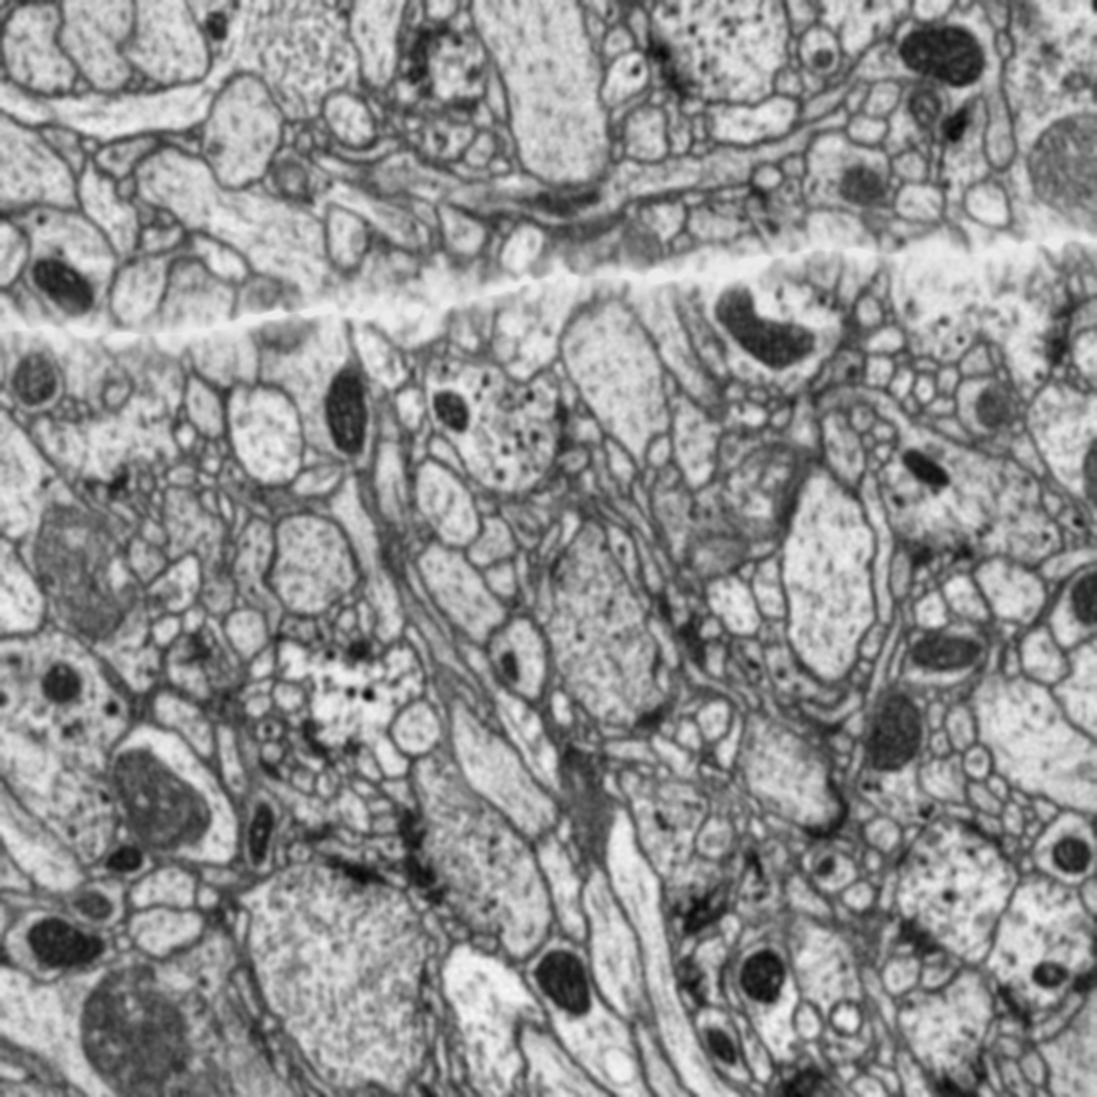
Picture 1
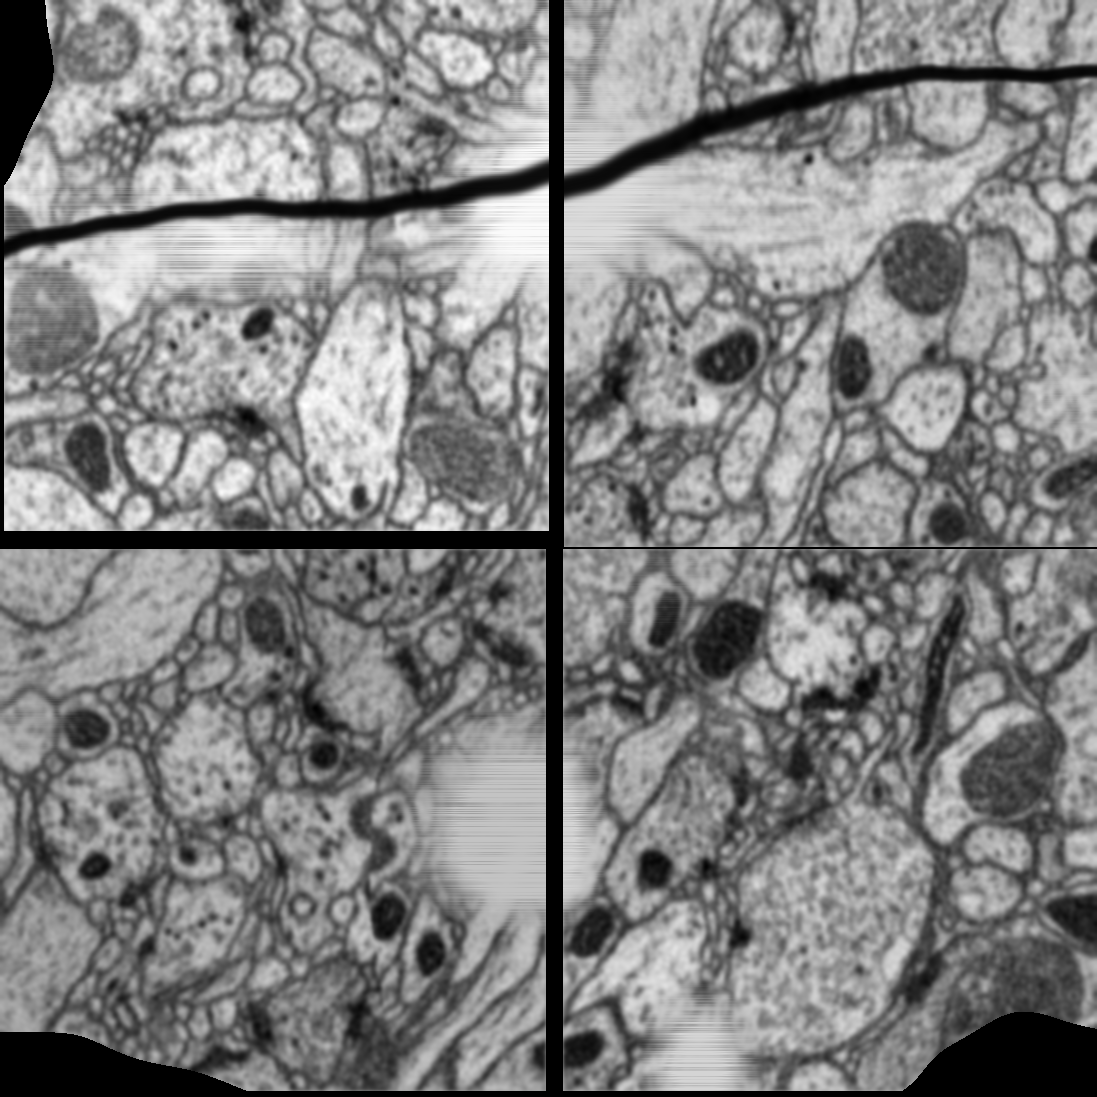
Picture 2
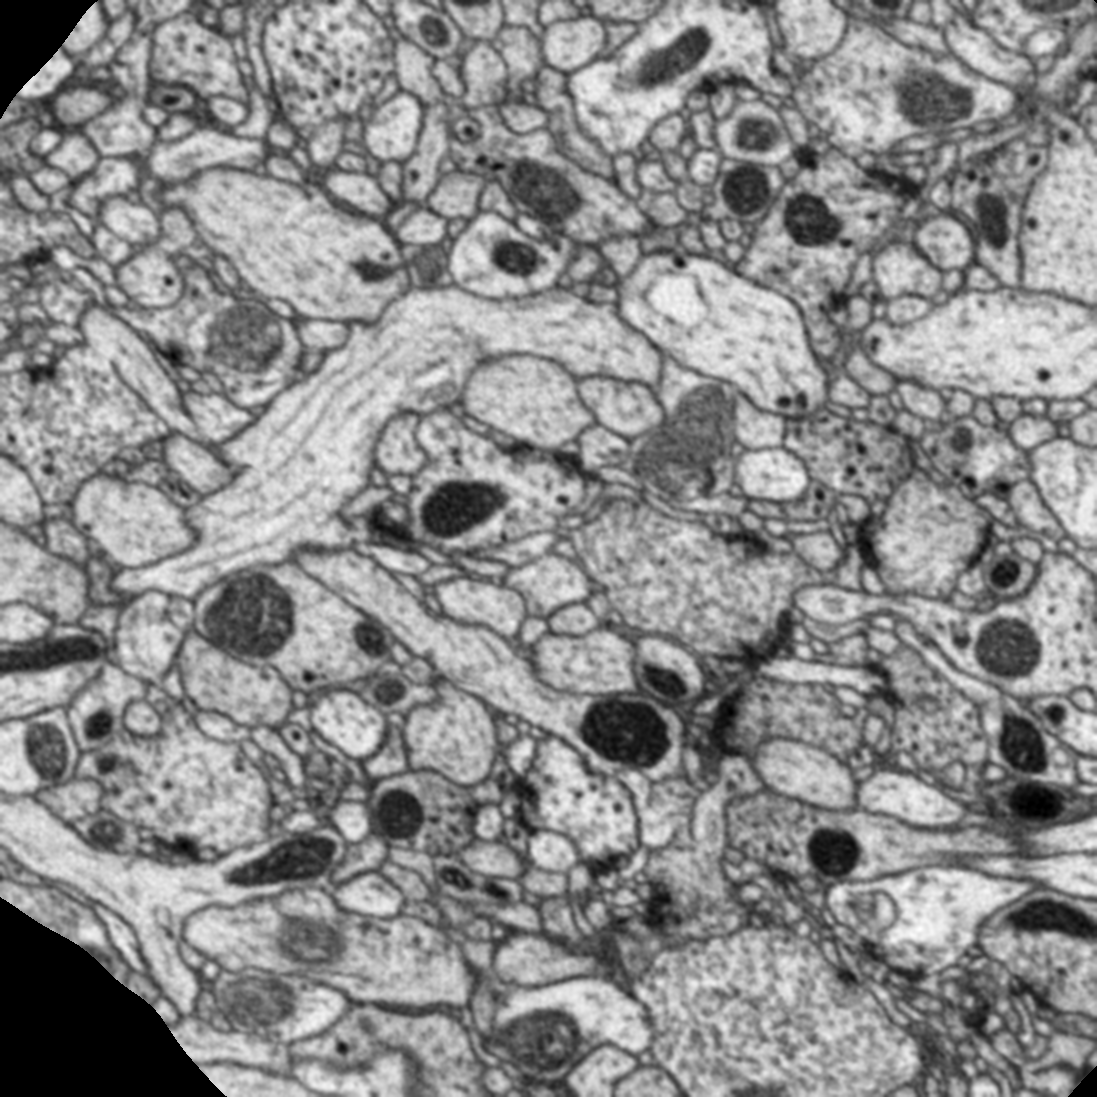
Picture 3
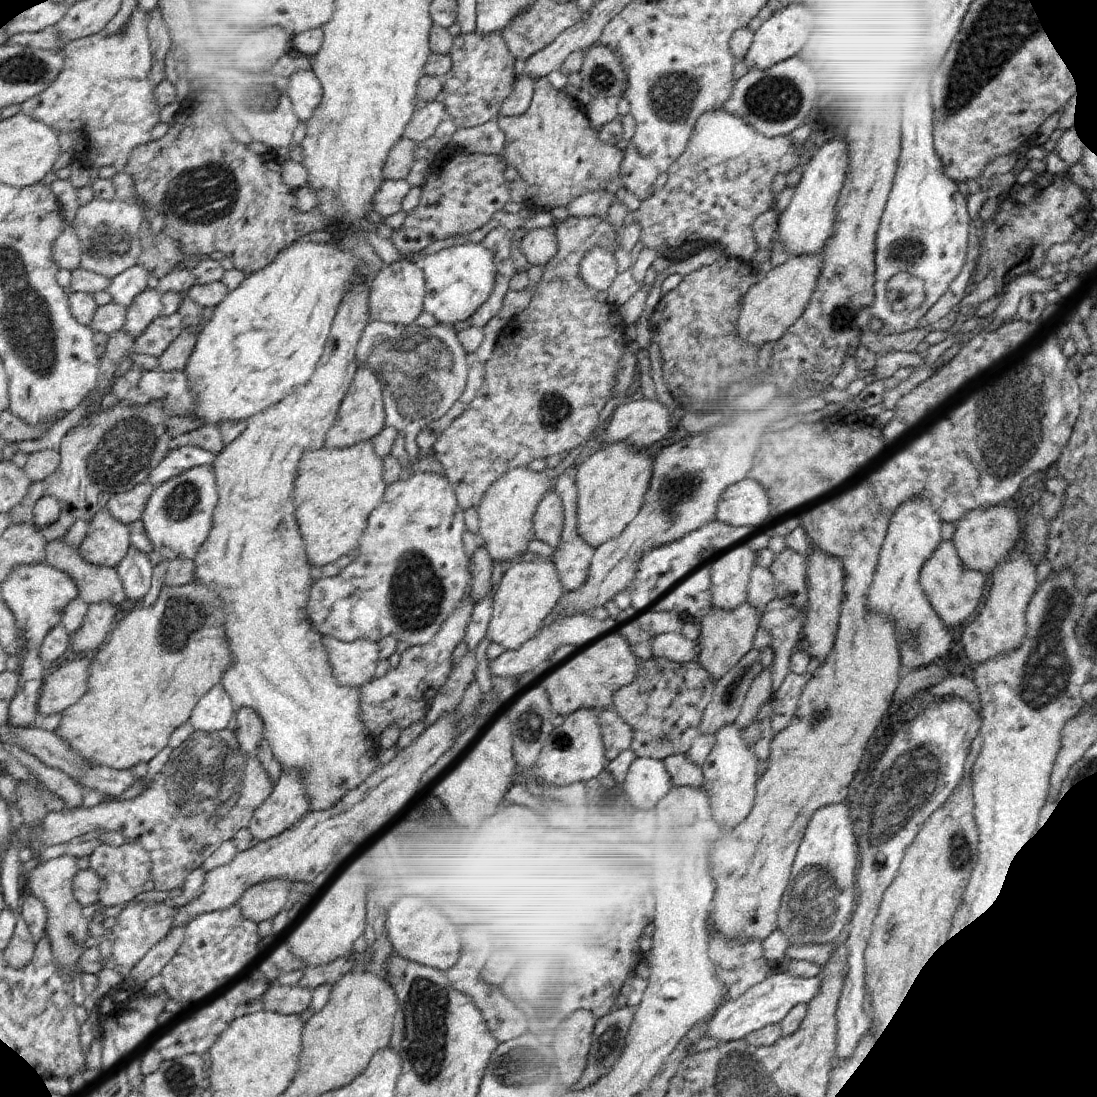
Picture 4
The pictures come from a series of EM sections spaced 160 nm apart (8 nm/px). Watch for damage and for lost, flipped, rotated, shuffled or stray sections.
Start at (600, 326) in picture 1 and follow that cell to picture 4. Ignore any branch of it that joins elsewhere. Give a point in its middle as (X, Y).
(336, 490)

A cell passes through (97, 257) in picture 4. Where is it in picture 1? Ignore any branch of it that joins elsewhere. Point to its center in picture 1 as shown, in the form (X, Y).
(982, 407)

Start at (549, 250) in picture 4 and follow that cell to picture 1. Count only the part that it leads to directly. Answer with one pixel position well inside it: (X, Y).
(713, 717)

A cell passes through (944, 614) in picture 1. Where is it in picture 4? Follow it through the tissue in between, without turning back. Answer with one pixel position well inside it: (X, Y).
(305, 88)

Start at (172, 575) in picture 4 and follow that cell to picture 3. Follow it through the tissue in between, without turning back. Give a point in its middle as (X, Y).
(427, 265)

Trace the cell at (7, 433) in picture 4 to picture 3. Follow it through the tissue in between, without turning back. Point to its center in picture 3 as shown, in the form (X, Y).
(552, 96)

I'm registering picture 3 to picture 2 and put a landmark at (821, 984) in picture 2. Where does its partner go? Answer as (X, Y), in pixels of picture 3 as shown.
(813, 1064)

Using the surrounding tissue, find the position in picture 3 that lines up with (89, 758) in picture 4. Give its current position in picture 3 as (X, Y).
(236, 222)

